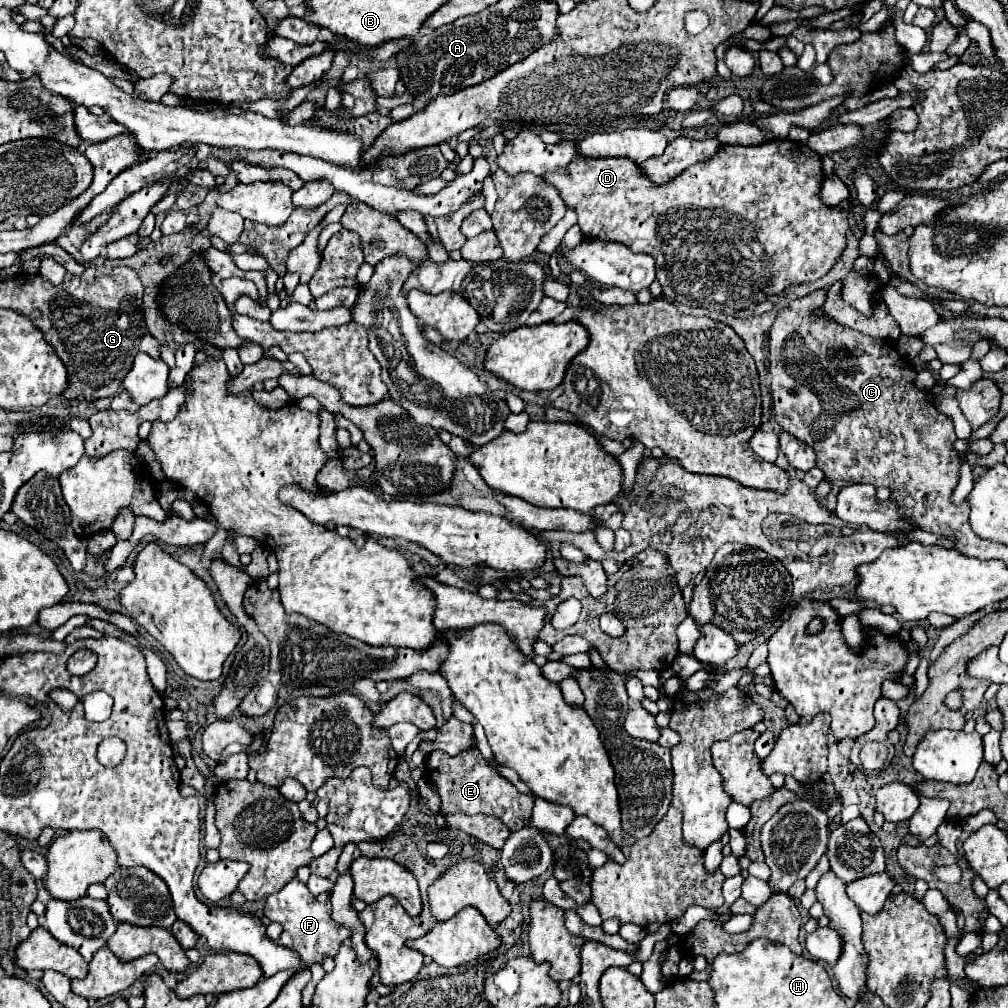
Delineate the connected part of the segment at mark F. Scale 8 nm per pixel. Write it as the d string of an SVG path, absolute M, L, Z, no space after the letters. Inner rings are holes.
M296 878L292 882L288 882L280 892L266 898L264 916L268 916L272 922L282 924L284 932L282 932L278 944L286 946L286 948L296 948L296 952L306 962L306 966L312 966L314 962L322 962L324 954L334 956L338 952L340 944L350 938L350 930L338 926L330 918L330 904L316 902L316 898L310 894L306 884L298 882Z

